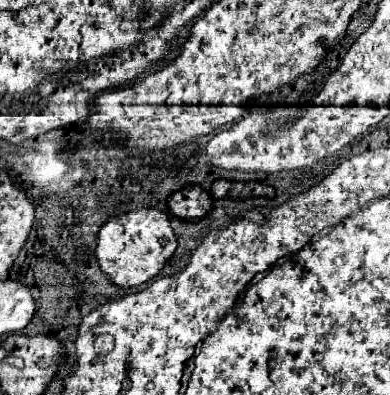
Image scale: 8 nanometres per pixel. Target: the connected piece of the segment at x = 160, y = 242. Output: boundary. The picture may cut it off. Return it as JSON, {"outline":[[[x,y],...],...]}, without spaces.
{"outline":[[[150,208],[108,220],[100,228],[96,256],[102,272],[106,272],[110,282],[126,290],[152,280],[170,262],[174,250],[176,250],[176,238],[170,228],[166,212]]]}

